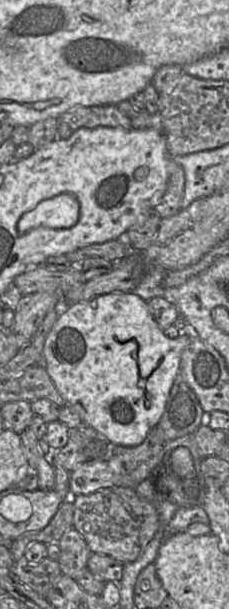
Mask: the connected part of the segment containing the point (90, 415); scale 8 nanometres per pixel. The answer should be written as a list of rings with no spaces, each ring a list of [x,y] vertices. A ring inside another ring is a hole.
[[[112,292],[91,300],[69,303],[66,308],[62,309],[46,338],[43,349],[44,367],[66,404],[79,414],[82,422],[90,424],[99,433],[105,435],[110,442],[129,447],[138,446],[145,440],[151,429],[156,427],[163,415],[173,383],[180,372],[182,353],[190,340],[187,330],[179,330],[179,336],[176,338],[168,338],[163,330],[155,321],[147,301],[133,292]]]

